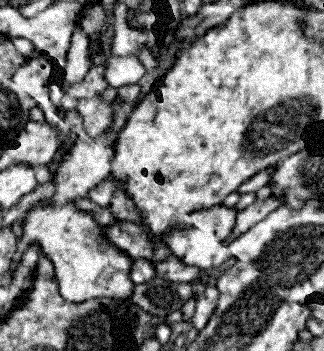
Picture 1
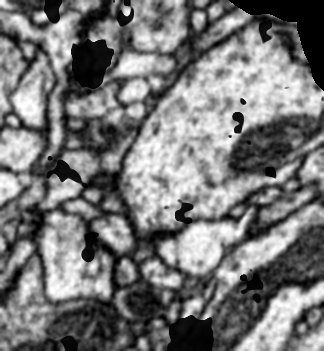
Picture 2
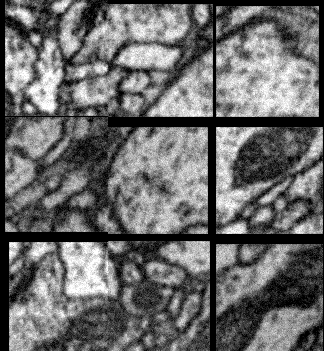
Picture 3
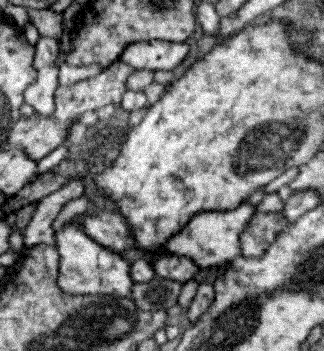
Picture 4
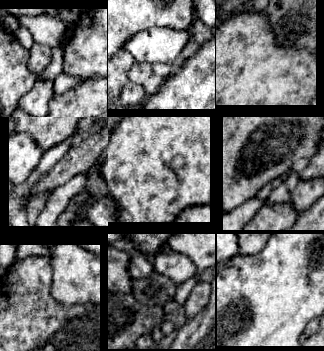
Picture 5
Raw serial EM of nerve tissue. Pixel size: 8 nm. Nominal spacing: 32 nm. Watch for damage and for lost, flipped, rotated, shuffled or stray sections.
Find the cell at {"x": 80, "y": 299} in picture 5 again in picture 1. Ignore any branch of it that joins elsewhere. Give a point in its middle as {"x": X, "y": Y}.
{"x": 89, "y": 268}

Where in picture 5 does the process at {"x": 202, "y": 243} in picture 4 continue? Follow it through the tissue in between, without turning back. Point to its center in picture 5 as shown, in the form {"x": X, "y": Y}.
{"x": 209, "y": 240}

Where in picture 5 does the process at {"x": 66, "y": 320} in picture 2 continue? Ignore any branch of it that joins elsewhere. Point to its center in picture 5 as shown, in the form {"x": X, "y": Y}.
{"x": 26, "y": 333}

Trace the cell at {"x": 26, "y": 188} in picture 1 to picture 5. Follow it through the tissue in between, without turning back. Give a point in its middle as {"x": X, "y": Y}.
{"x": 19, "y": 155}

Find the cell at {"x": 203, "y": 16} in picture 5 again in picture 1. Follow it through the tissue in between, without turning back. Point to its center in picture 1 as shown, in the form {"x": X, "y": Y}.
{"x": 193, "y": 4}

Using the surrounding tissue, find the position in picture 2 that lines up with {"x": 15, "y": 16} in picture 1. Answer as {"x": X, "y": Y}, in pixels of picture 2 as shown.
{"x": 25, "y": 22}

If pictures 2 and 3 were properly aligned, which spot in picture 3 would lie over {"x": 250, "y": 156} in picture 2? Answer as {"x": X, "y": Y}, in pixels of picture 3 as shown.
{"x": 254, "y": 160}

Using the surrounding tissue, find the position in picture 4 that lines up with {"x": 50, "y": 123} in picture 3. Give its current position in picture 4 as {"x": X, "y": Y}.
{"x": 49, "y": 128}

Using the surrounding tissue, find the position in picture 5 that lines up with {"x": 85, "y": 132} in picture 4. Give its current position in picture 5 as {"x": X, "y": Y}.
{"x": 93, "y": 121}

